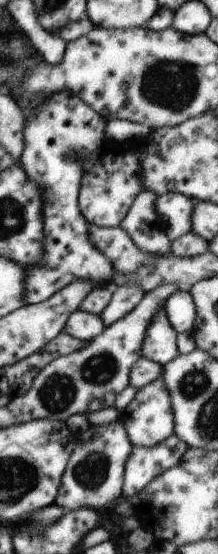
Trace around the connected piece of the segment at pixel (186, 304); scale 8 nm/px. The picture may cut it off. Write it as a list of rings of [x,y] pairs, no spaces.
[[[174,291],[168,301],[164,303],[164,309],[166,309],[166,315],[168,315],[168,321],[172,323],[172,329],[182,335],[182,333],[188,333],[194,323],[196,323],[196,303],[190,295],[190,291]]]

